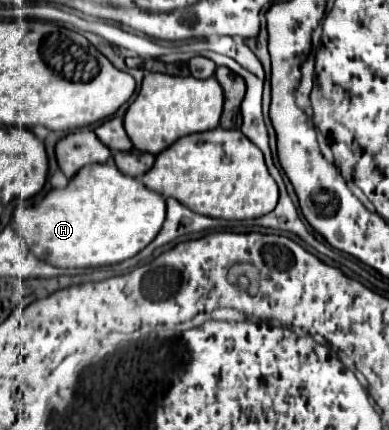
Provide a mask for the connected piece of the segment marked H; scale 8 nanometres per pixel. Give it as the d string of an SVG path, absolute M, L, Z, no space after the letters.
M112 160L104 164L88 164L68 182L66 188L50 190L38 204L28 206L18 220L20 236L26 240L30 252L48 264L60 268L98 268L118 264L136 256L160 232L166 218L166 202L160 194L148 190L140 180L122 176Z

